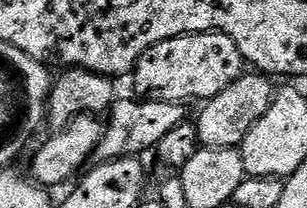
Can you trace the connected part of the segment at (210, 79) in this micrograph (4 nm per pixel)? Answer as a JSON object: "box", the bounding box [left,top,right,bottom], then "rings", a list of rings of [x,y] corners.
{"box":[131,32,243,104],"rings":[[[216,32],[211,34],[184,34],[178,38],[163,40],[159,44],[155,44],[155,48],[143,52],[143,56],[137,61],[137,66],[133,69],[131,81],[137,85],[137,90],[141,93],[138,95],[142,99],[150,102],[189,104],[192,98],[208,100],[219,96],[219,92],[227,89],[236,78],[241,77],[242,73],[243,59],[235,40],[231,40],[231,36]]]}

